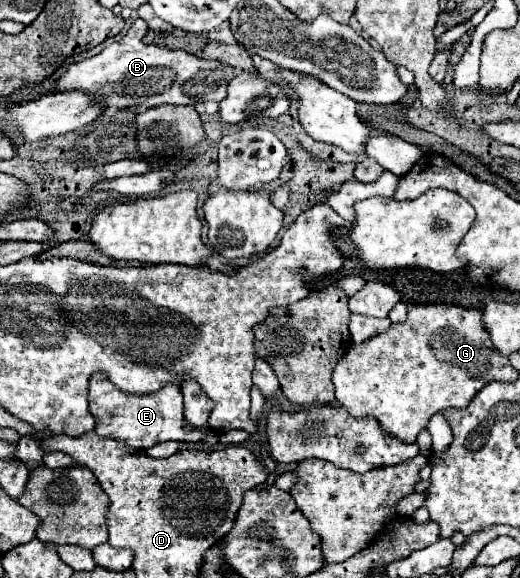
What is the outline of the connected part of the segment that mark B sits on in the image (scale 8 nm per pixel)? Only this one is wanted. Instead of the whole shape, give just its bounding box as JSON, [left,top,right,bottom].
[56,18,234,108]

